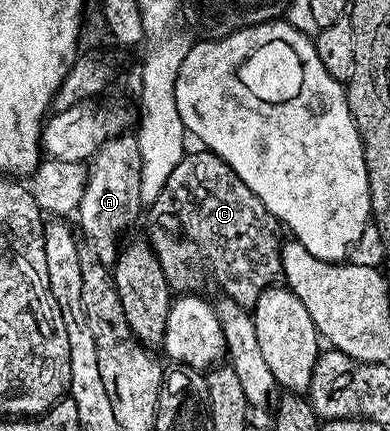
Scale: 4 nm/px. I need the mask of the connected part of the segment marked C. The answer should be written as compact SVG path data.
M210 151L188 152L177 163L173 175L169 175L169 183L157 195L157 199L146 210L147 234L146 240L151 249L157 255L161 267L165 271L165 279L170 283L172 290L183 291L187 284L194 279L195 273L191 270L191 257L185 250L179 249L175 253L175 241L171 237L159 237L159 229L167 233L184 233L193 244L199 248L199 253L207 257L211 264L211 273L219 280L219 285L226 296L231 297L237 304L244 307L253 307L257 299L280 276L281 266L279 263L279 251L281 248L281 237L275 234L277 222L271 212L241 183L239 176L218 155Z

